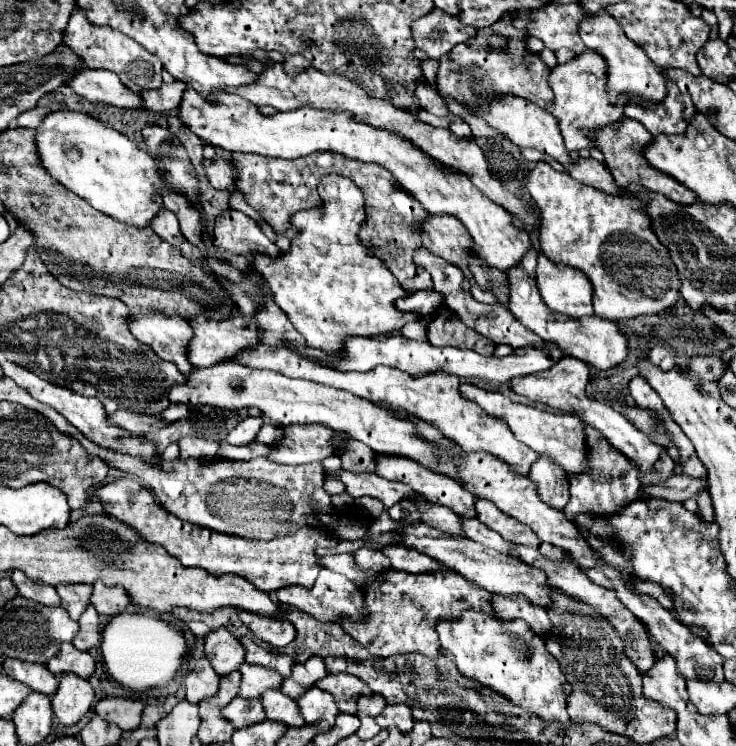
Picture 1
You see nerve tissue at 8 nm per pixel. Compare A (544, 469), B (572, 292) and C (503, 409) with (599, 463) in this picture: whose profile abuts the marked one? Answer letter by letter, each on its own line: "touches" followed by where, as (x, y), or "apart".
A: touches (569, 493)
B: apart
C: touches (586, 457)

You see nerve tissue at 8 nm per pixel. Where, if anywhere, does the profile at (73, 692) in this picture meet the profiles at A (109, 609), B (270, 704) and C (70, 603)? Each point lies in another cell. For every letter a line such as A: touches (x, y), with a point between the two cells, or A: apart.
A: apart
B: apart
C: apart

